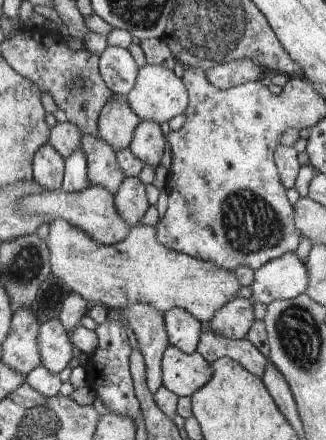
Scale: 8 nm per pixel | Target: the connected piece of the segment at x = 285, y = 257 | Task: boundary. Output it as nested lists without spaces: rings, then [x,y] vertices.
[[[288,252],[267,262],[255,270],[254,282],[250,285],[250,290],[252,290],[252,301],[262,302],[262,304],[270,304],[276,299],[291,299],[299,294],[305,292],[308,288],[308,268],[306,264],[298,258],[296,252]]]

